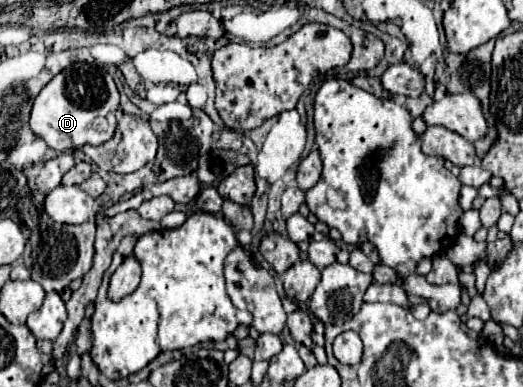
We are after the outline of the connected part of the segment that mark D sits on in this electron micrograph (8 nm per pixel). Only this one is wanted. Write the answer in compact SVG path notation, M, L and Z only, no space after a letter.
M74 63L60 71L36 97L30 129L56 151L78 149L82 145L100 145L116 131L116 109L120 95L112 75L94 63Z

